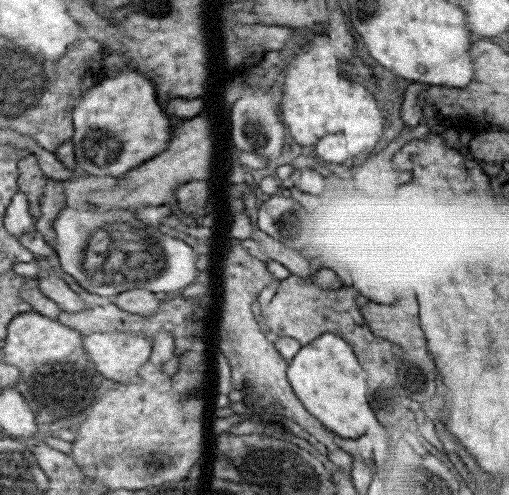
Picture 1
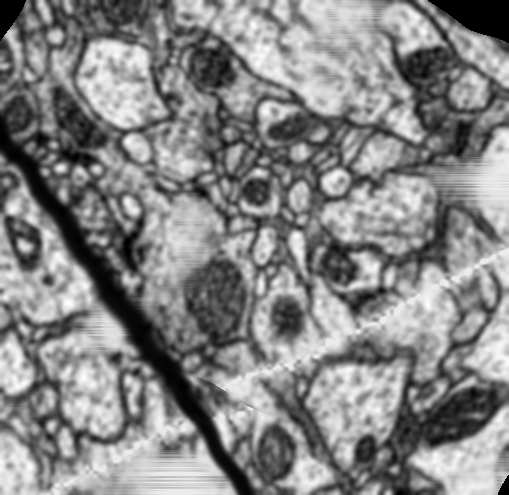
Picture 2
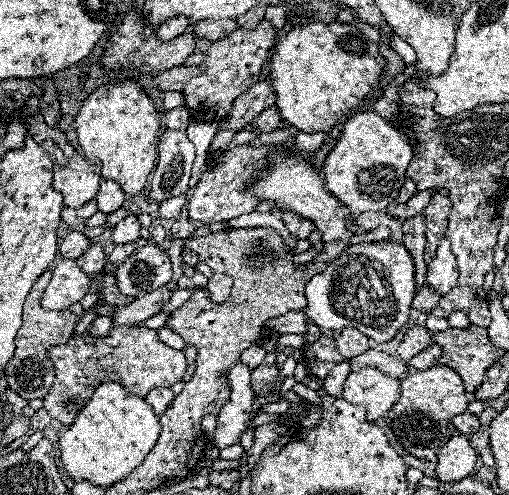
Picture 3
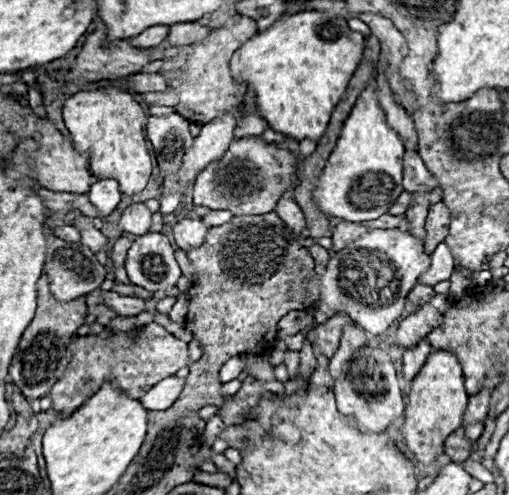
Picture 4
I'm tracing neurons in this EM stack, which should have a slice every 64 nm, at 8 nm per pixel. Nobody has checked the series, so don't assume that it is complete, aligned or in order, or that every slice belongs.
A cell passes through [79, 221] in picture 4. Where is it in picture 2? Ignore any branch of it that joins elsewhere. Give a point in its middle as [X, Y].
[301, 151]

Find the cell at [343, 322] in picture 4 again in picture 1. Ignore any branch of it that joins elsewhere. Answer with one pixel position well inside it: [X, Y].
[136, 301]

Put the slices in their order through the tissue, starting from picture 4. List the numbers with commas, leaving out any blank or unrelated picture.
4, 2, 3, 1

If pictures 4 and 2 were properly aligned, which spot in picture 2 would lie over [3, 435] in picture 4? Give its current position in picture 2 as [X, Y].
[167, 14]

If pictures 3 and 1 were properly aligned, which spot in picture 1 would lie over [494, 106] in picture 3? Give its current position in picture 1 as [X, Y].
[3, 37]

